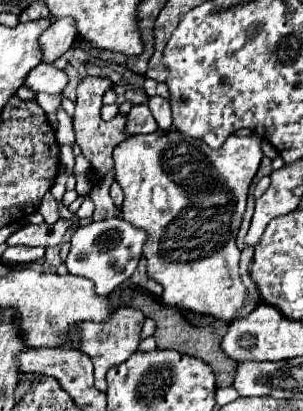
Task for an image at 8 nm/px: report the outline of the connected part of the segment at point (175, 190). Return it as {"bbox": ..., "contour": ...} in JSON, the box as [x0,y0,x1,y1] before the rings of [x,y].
{"bbox":[114,129,262,321],"contour":[[[172,129],[172,131],[162,131],[162,133],[150,133],[150,135],[132,135],[114,149],[116,181],[122,185],[124,195],[126,195],[124,205],[122,205],[122,217],[126,221],[130,221],[132,225],[138,225],[140,229],[146,229],[146,233],[150,237],[150,241],[146,243],[146,249],[144,249],[144,257],[148,259],[148,273],[150,273],[150,277],[160,281],[160,285],[164,287],[162,301],[166,305],[188,309],[188,311],[194,311],[194,313],[212,315],[212,317],[222,319],[222,321],[232,321],[236,317],[236,313],[242,309],[242,305],[246,301],[246,287],[244,287],[244,283],[240,279],[240,271],[238,271],[240,249],[236,247],[236,233],[238,233],[238,227],[240,227],[240,221],[242,221],[242,215],[244,215],[248,187],[250,187],[250,183],[252,183],[252,179],[254,179],[254,175],[260,167],[260,161],[262,161],[262,149],[260,149],[260,137],[256,137],[256,135],[248,135],[248,137],[232,135],[230,139],[226,139],[226,143],[220,149],[210,149],[202,141],[190,139],[190,137],[182,135],[180,131]]]}

